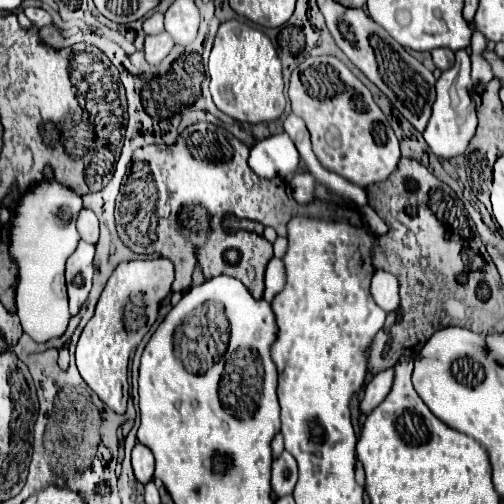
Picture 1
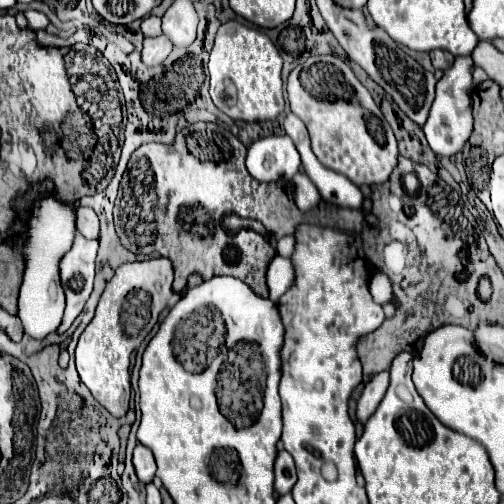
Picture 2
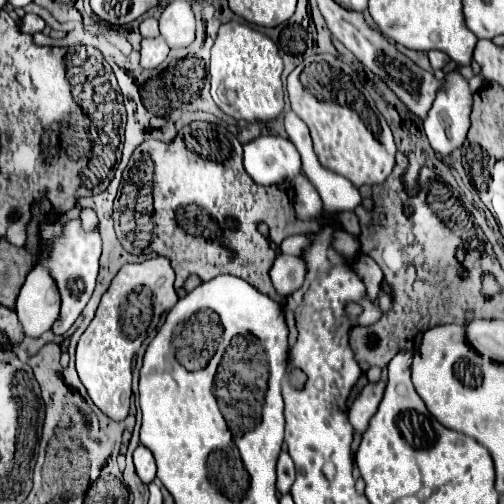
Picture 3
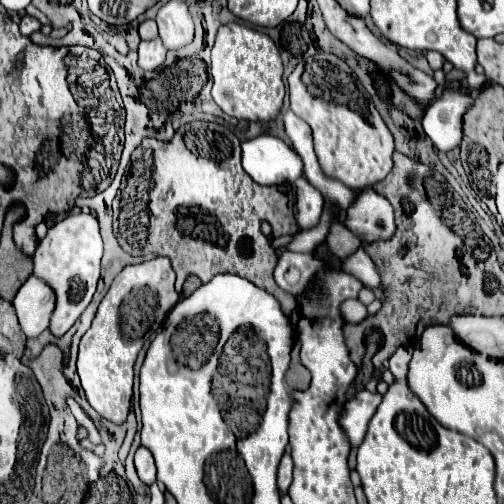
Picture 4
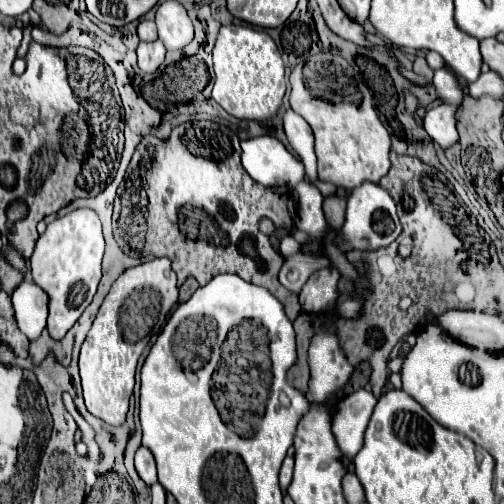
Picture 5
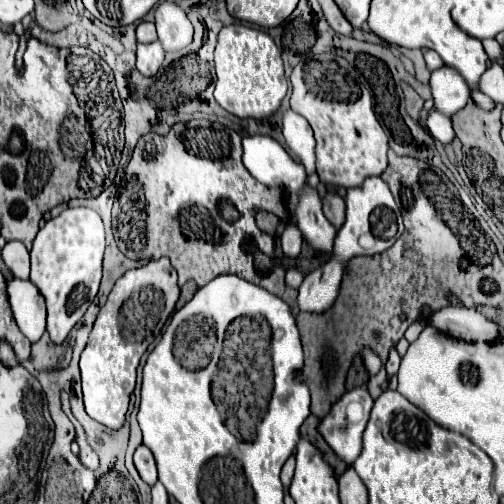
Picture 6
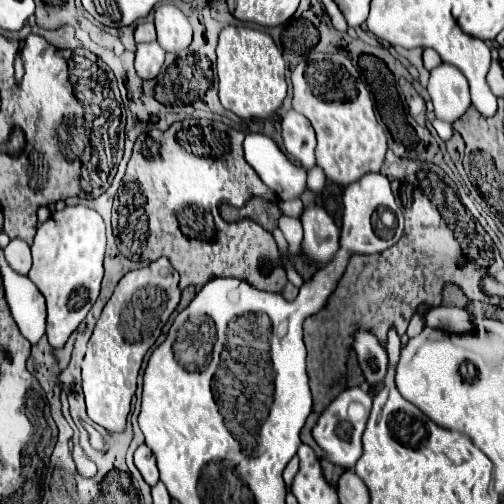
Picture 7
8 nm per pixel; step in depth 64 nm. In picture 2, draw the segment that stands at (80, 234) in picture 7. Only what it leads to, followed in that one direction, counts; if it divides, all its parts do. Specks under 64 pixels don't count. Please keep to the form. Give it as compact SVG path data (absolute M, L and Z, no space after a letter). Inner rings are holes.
M76 232L72 250L60 262L60 278L62 278L62 288L66 292L66 312L58 328L58 334L64 334L70 328L70 324L82 312L92 292L96 250L98 250L98 240L86 240L80 232Z

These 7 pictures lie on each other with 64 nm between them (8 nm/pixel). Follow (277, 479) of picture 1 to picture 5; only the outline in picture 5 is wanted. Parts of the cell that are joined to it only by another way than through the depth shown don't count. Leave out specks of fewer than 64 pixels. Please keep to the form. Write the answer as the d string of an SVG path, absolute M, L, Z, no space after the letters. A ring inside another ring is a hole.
M288 454L282 462L282 468L280 468L280 488L286 490L292 482L292 466L294 466L294 458Z

